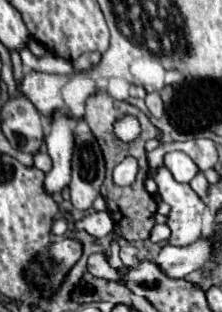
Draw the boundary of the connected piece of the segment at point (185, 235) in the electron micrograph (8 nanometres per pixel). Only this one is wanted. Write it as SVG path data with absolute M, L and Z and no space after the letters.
M156 173L154 181L158 183L158 193L164 203L172 207L168 215L168 227L172 229L170 245L186 247L200 237L202 213L206 209L204 201L190 189L190 185L174 181L170 173Z

